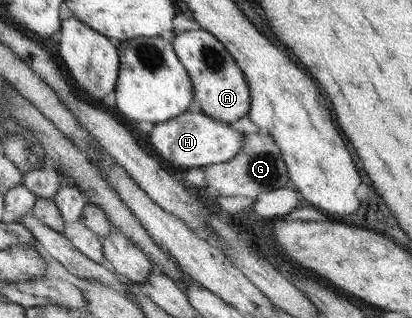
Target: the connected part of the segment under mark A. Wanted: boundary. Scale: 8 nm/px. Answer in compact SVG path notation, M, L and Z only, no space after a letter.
M198 28L176 35L173 50L192 80L193 99L200 103L200 111L220 123L233 124L248 114L250 90L244 72L236 64L224 44L210 32Z

